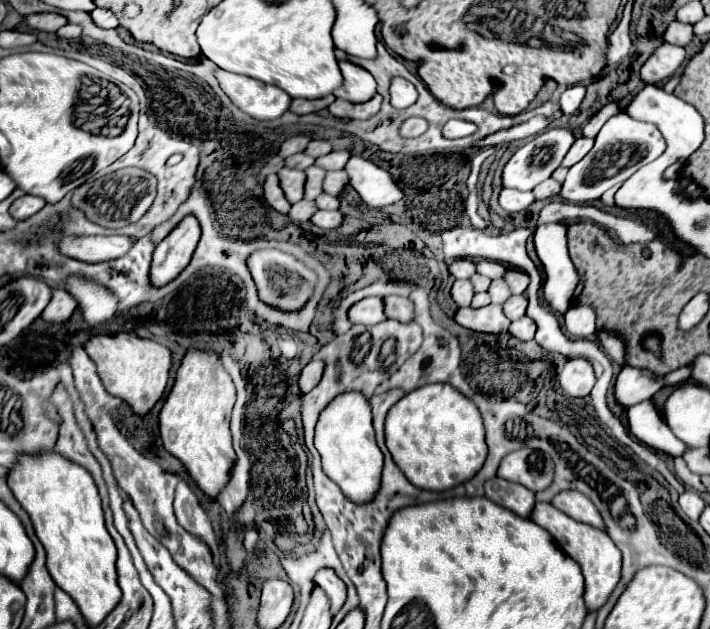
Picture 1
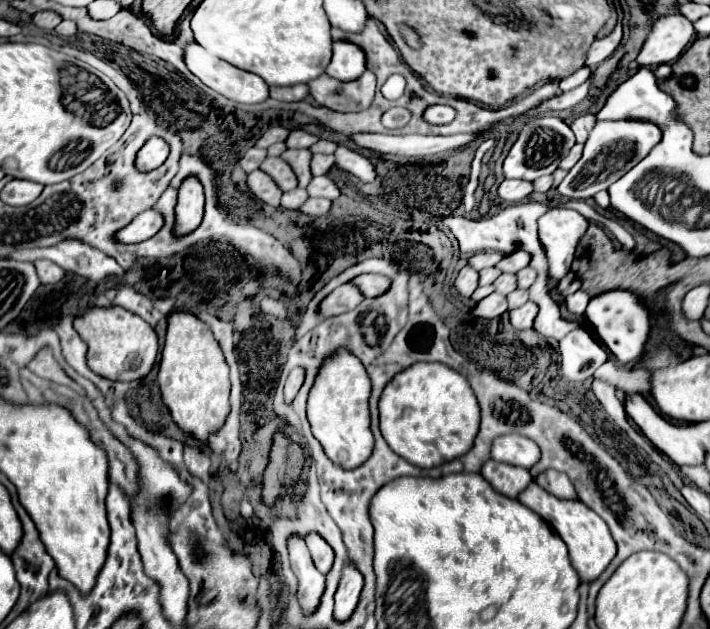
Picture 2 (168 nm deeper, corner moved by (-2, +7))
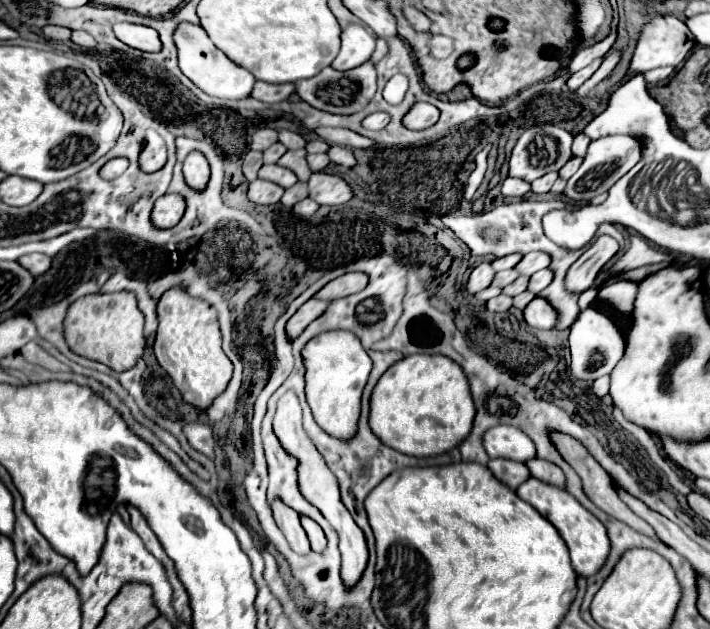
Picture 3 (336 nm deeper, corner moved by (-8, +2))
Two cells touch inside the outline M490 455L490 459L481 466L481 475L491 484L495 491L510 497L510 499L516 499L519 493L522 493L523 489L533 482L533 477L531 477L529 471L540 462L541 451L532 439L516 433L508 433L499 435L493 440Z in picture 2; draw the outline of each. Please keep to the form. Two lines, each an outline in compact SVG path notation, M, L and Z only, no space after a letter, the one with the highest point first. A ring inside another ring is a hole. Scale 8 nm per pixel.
M508 433L499 435L493 440L490 455L490 459L494 461L526 467L530 470L540 462L541 451L532 439L516 433Z
M494 459L485 461L480 469L481 475L491 487L510 499L516 499L533 482L529 471L529 468L497 462Z

